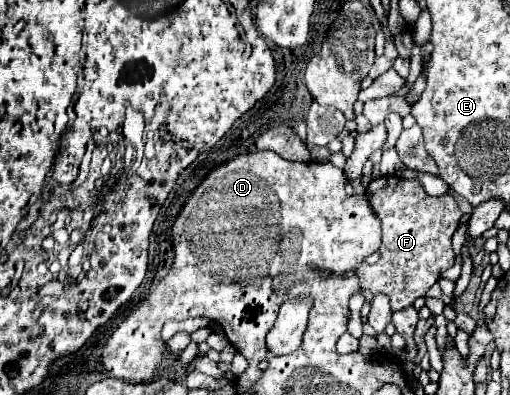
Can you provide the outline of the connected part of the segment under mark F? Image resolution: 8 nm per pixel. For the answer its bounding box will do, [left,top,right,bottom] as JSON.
[356,175,462,311]

